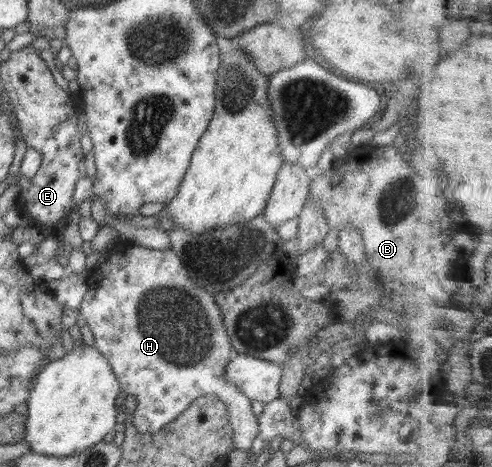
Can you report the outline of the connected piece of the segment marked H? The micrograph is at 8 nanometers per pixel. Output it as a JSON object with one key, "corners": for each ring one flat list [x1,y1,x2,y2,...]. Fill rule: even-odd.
{"corners":[[133,245,131,248,119,248,115,250,113,254,106,255,105,261,101,263,96,269,90,270,86,282,88,283,87,292,82,298,79,310,81,316,85,318,86,325,91,329,95,339,95,348,103,354,117,380,119,381,120,387,137,398,137,407,132,414,133,424,139,433,145,435,146,433,159,432,164,426,167,426,170,422,173,422,196,398,205,395,216,395,221,399,227,407,229,420,233,429,233,442,234,449,237,450,249,450,251,449,251,443,258,431,258,416,253,412,251,408,250,400,243,394,235,385,232,385,226,379,226,366,230,361,230,357,234,355,231,348,230,338,228,337,223,319,222,312,214,299,214,295,211,296,210,292,207,292,204,288,195,284,188,270,181,260,179,260,178,255,176,255,170,248,169,249,153,249,145,246]]}

